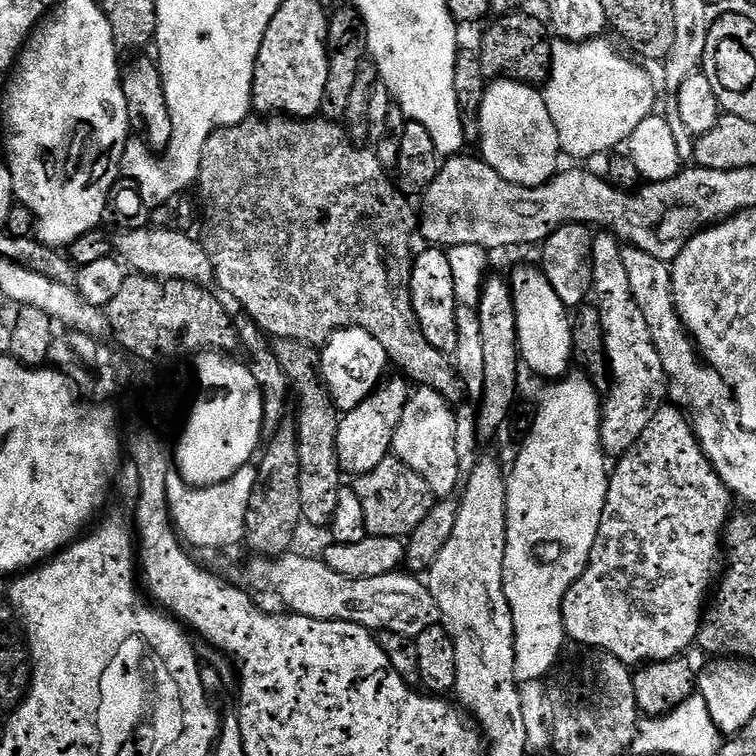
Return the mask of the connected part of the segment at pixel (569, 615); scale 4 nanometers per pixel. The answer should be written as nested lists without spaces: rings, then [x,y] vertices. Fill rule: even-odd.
[[[665,406],[654,414],[654,422],[646,426],[642,438],[638,438],[635,448],[624,453],[615,461],[608,477],[608,493],[606,506],[602,510],[602,522],[598,526],[598,538],[594,538],[594,550],[590,554],[584,573],[570,586],[566,598],[562,602],[562,622],[564,635],[576,644],[585,644],[588,648],[600,648],[601,653],[616,656],[629,666],[647,666],[658,660],[675,660],[688,647],[696,644],[696,635],[700,629],[700,621],[706,611],[706,601],[714,588],[718,569],[722,564],[722,541],[725,539],[725,528],[733,515],[734,497],[722,478],[712,468],[712,463],[701,450],[698,438],[692,433],[692,424],[688,417],[675,406]]]

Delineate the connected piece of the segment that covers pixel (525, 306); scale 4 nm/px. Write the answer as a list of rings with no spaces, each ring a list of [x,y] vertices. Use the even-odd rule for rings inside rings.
[[[516,268],[510,275],[512,301],[518,318],[518,346],[523,367],[536,376],[545,376],[545,381],[555,382],[567,375],[574,364],[572,355],[573,317],[570,310],[554,294],[554,286],[536,268]]]

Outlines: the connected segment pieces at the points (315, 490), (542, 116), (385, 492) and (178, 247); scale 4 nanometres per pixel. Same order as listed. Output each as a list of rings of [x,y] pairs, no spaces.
[[[276,340],[271,347],[295,399],[296,396],[300,399],[300,409],[294,413],[298,434],[298,498],[302,505],[300,518],[324,530],[332,523],[342,487],[342,469],[338,462],[338,426],[342,413],[328,393],[326,377],[320,369],[320,353],[313,345],[297,340]]]
[[[493,79],[484,91],[480,107],[478,147],[482,158],[491,168],[498,170],[506,182],[533,188],[557,175],[562,153],[558,130],[554,130],[550,110],[546,110],[543,91],[520,80]]]
[[[389,454],[382,462],[378,462],[374,470],[355,477],[354,491],[358,494],[358,502],[362,502],[369,536],[411,536],[426,514],[430,514],[434,503],[430,486],[426,486],[422,474],[414,474],[414,470],[410,470],[410,466],[406,466],[406,462],[399,460],[395,454]]]
[[[155,226],[127,229],[119,234],[114,240],[115,251],[135,273],[163,281],[187,280],[205,286],[215,281],[213,263],[199,239],[194,240],[178,230]]]

